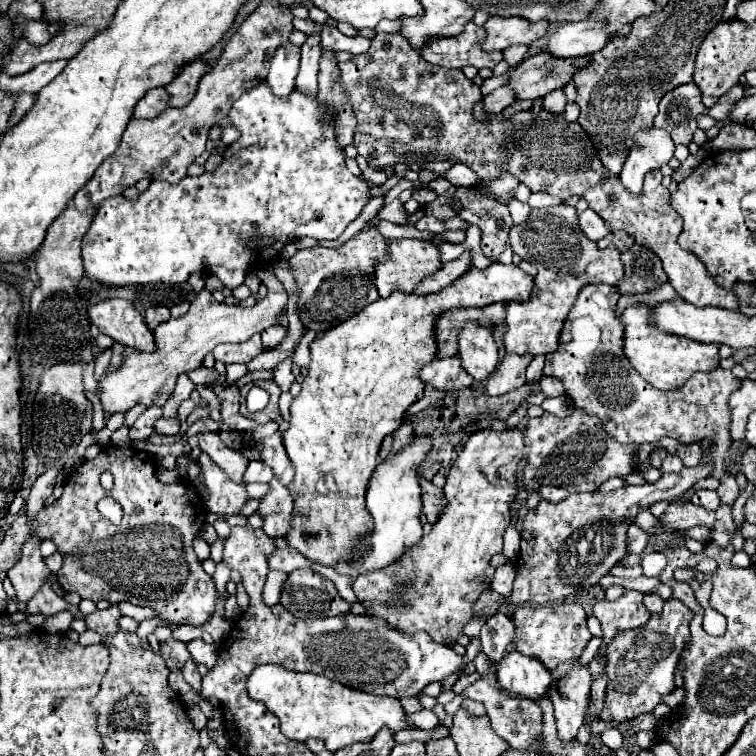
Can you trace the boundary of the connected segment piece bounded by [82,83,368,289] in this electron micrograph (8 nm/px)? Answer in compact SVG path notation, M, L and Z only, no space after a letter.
M262 83L242 95L232 105L228 117L240 129L240 139L226 147L222 153L224 161L214 173L206 171L200 177L184 177L176 185L154 179L136 199L120 195L100 205L82 241L82 259L88 277L112 287L146 283L178 285L200 271L216 275L224 287L236 289L244 283L246 269L278 259L282 249L294 239L338 239L360 215L368 201L368 187L348 171L344 149L336 145L336 133L328 125L332 111L324 109L318 97L308 97L298 89L288 97L276 97Z

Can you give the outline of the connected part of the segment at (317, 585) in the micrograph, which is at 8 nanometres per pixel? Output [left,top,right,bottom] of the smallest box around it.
[280,569,350,617]

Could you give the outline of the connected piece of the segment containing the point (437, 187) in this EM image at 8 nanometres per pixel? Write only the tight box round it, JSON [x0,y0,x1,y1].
[427,178,457,198]

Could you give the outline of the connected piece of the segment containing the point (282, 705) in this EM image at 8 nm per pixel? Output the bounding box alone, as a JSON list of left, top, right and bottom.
[248,665,414,753]

